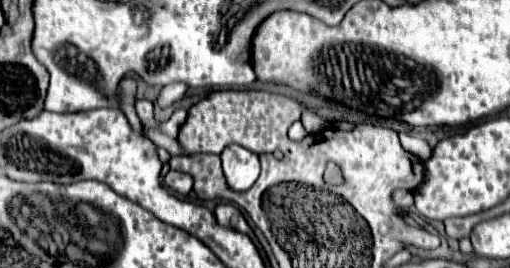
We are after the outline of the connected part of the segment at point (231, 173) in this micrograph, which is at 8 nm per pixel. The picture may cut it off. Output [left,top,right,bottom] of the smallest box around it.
[221,144,259,192]

